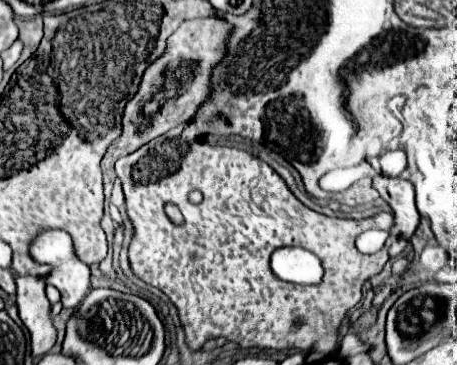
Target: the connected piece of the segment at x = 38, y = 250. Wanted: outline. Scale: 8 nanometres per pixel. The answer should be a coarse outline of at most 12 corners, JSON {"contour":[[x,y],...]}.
{"contour":[[43,229],[30,256],[51,265],[45,281],[63,307],[89,293],[89,265],[67,231]]}

